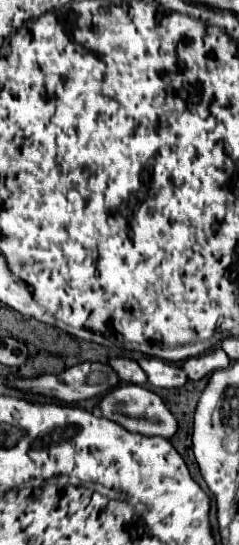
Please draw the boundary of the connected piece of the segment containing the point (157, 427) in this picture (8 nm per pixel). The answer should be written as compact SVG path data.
M129 384L129 386L119 386L115 390L111 390L109 394L103 396L103 400L99 402L99 410L105 418L111 418L113 422L121 424L123 428L127 428L129 432L139 432L139 434L147 434L147 436L163 436L163 438L171 438L179 424L175 420L175 416L171 414L171 410L167 408L167 404L151 390L137 386L137 384Z

